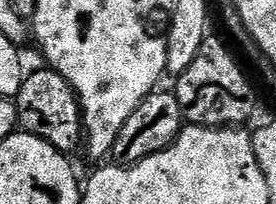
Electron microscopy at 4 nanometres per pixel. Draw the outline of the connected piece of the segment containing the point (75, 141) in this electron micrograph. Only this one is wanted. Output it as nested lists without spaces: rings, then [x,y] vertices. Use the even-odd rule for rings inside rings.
[[[53,70],[34,72],[25,77],[16,97],[18,128],[32,134],[67,154],[74,154],[84,144],[82,108],[72,86],[62,75]]]

